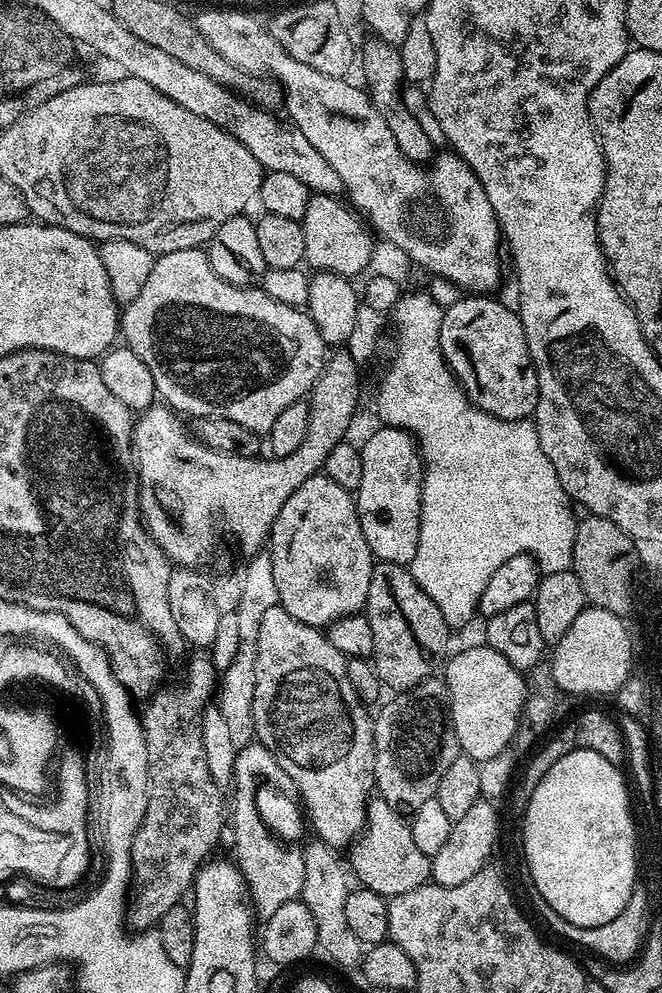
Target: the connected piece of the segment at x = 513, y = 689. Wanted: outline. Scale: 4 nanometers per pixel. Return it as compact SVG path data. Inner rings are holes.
M487 646L468 648L450 660L444 680L448 683L448 700L452 703L450 727L456 734L459 751L477 762L494 758L506 751L516 737L524 705L525 677L521 669L506 662L498 650Z

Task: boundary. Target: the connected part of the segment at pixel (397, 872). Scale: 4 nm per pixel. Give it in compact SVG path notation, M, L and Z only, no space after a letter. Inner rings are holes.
M374 798L368 803L364 831L351 845L348 864L351 873L363 887L370 888L385 898L391 898L432 879L432 857L422 854L414 843L411 825L400 818L401 813L385 800Z

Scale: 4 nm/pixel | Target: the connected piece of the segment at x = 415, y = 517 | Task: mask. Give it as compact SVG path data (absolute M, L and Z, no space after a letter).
M380 426L380 429L360 448L362 458L362 482L354 494L356 513L362 522L362 534L366 534L366 542L370 546L373 557L385 564L411 565L414 554L418 550L418 534L420 533L420 499L424 485L424 462L420 458L420 450L409 432L400 428Z

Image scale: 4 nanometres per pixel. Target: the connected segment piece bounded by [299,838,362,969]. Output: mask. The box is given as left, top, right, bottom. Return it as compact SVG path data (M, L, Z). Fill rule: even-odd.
M315 838L309 840L309 844L303 845L302 848L304 877L299 899L308 907L310 914L314 914L319 951L324 951L334 963L341 964L344 968L355 969L362 959L362 945L358 938L354 938L354 930L346 926L346 898L350 891L350 876L346 871L345 861L340 861L341 853L324 841Z

